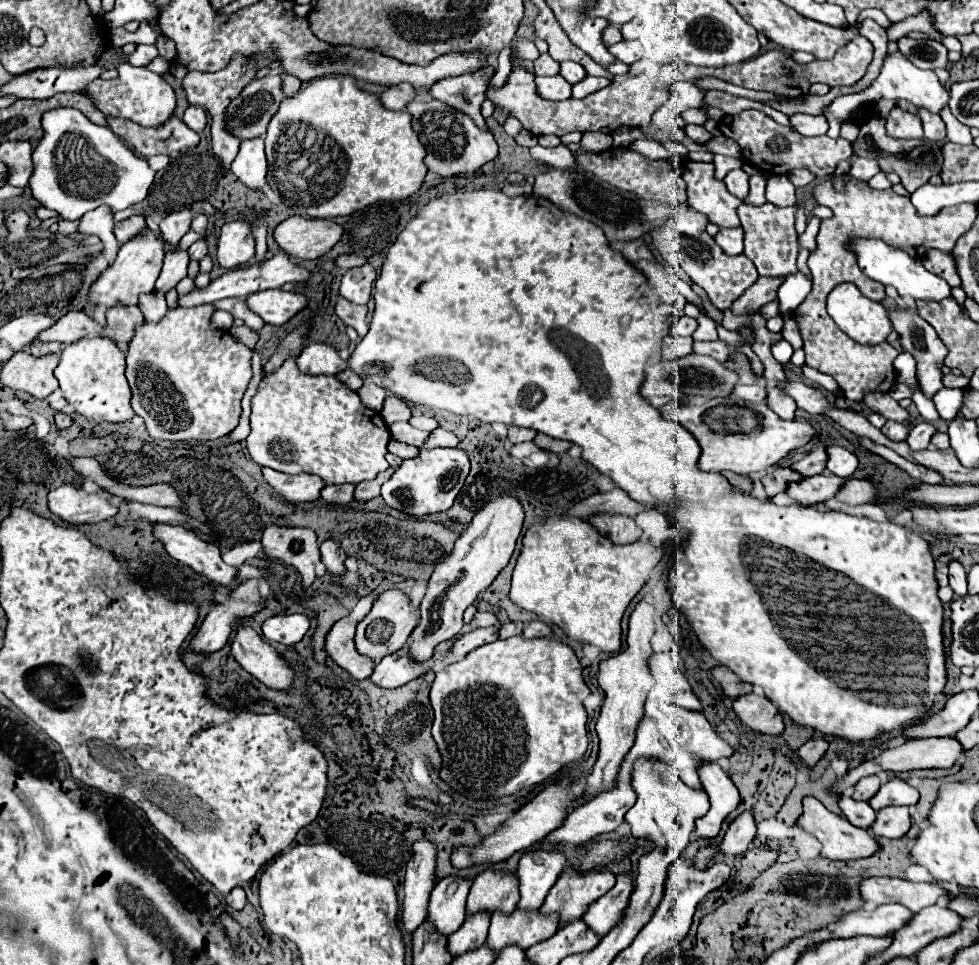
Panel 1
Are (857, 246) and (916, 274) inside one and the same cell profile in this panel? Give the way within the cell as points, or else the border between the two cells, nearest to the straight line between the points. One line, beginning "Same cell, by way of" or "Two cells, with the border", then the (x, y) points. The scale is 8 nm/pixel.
Same cell, by way of (886, 263)

